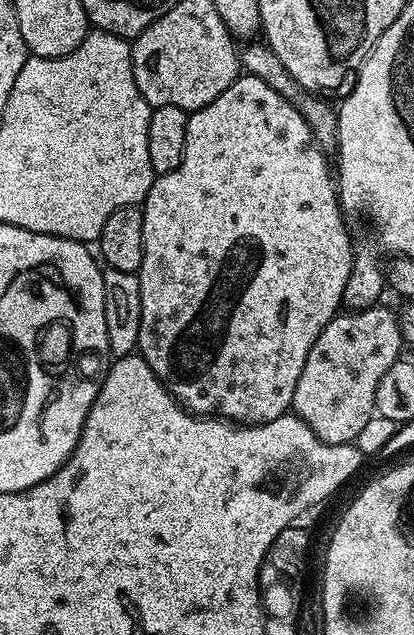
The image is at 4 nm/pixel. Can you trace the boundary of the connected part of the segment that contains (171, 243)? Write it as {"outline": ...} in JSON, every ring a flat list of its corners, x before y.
{"outline":[[239,74,238,80,216,101,204,105,199,111,189,112,188,137,184,137,184,161,172,173,155,178,152,189,141,204,144,217,144,261,137,271,140,285,140,337,137,354,152,369,154,376,166,386,167,391,186,408,199,417,221,417,239,425,267,423,291,410,296,381,304,369,308,349,316,345,316,337,339,314,342,307,344,285,352,273,356,252,350,248,348,224,338,201,332,167,326,164,323,148,314,141,310,126,300,113,276,89,268,89,260,77]]}

